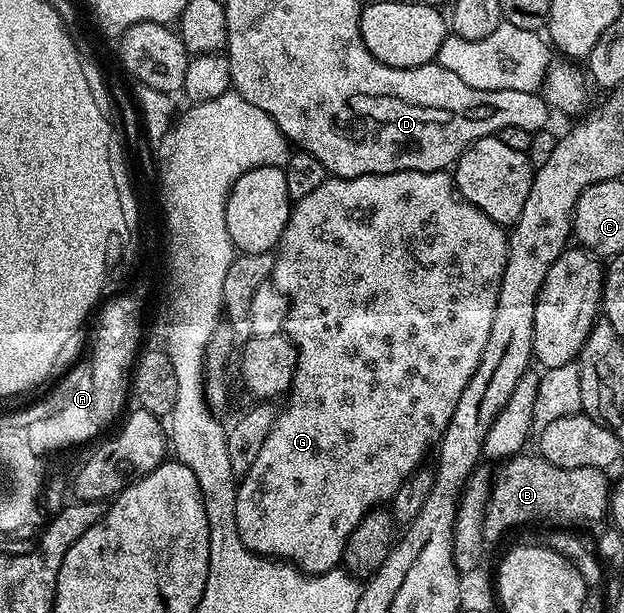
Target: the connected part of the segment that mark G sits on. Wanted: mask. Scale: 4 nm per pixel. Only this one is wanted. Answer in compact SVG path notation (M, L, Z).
M449 171L440 172L393 172L392 174L380 174L379 176L335 176L327 178L317 190L312 190L312 194L307 194L305 198L300 198L291 207L290 217L284 226L284 234L280 238L274 257L274 275L272 283L286 295L286 300L290 303L290 309L286 315L285 335L296 346L298 351L298 361L296 362L296 374L294 381L290 384L290 390L285 397L284 407L279 411L278 421L272 426L268 438L264 438L264 446L260 446L260 455L256 457L256 462L252 462L252 470L248 470L246 476L241 477L238 486L238 496L234 499L234 517L240 538L248 550L258 553L259 556L268 556L279 560L287 561L307 574L317 574L328 572L332 568L337 568L342 564L342 551L356 526L362 519L373 512L375 508L385 505L404 486L404 482L412 475L417 468L423 467L426 451L431 451L432 445L441 440L442 432L448 426L453 412L456 410L456 402L460 402L460 394L464 394L464 386L476 374L476 366L480 366L480 354L484 354L484 345L488 343L488 330L492 330L492 318L496 315L496 298L500 298L500 278L504 278L504 266L506 265L506 242L508 232L503 225L492 222L488 214L476 210L468 201L463 200L458 195L454 187L454 178Z

